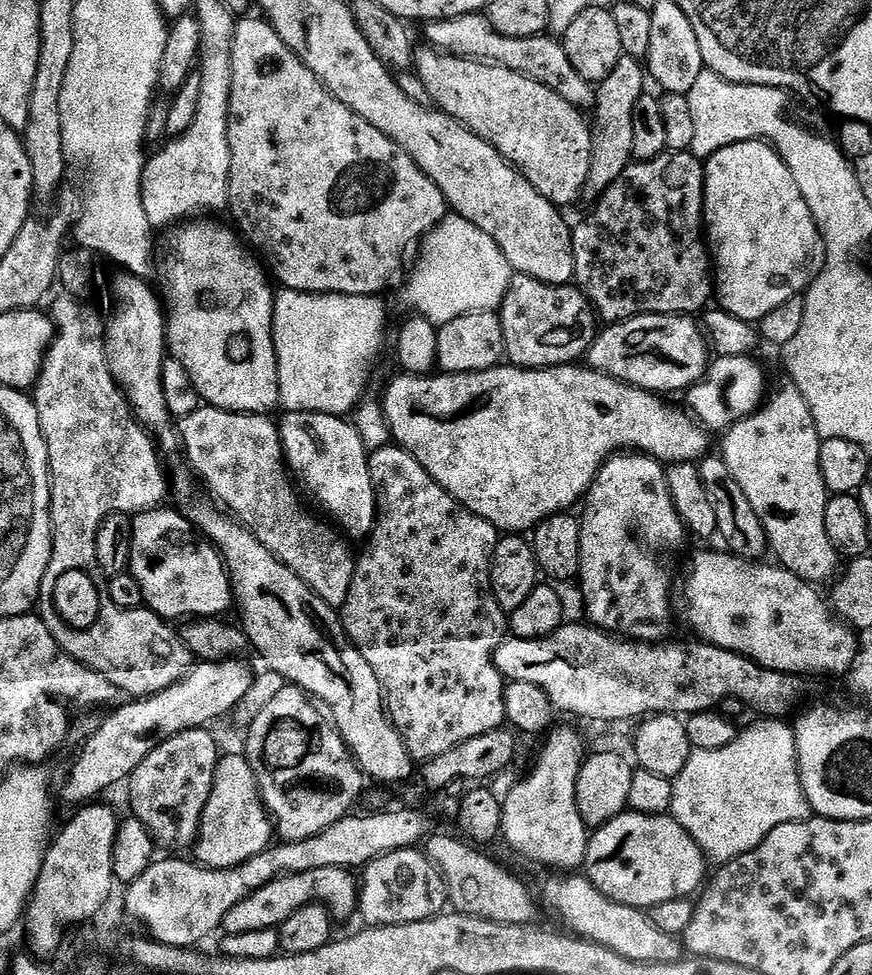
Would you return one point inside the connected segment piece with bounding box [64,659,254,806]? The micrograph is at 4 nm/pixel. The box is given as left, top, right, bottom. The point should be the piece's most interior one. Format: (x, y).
(209, 691)

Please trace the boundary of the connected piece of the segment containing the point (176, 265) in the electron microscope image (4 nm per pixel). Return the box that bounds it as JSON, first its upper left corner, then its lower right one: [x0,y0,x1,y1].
[158,222,280,413]

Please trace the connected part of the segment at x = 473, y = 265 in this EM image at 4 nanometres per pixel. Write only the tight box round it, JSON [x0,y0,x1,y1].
[407,214,513,326]

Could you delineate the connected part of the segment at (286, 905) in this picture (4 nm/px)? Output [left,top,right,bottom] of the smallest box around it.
[222,868,358,935]

